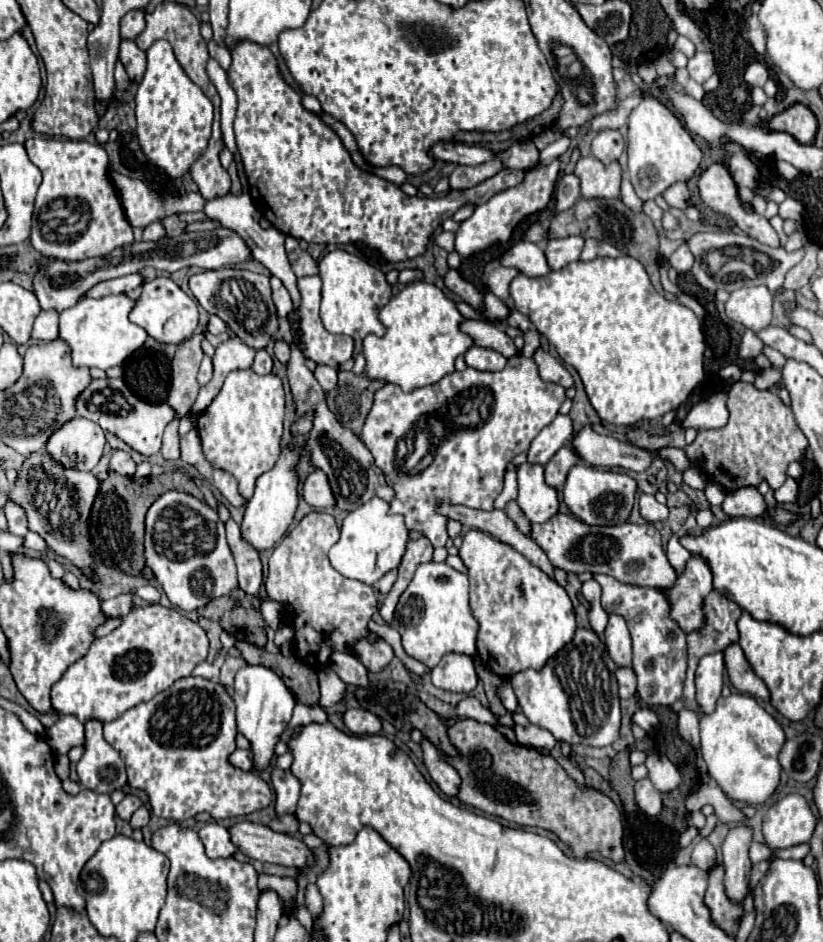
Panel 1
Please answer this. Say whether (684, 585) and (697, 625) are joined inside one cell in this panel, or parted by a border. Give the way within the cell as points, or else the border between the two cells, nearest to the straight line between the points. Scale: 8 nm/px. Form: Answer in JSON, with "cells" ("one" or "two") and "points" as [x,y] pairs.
{"cells":"one","points":[[698,616]]}

